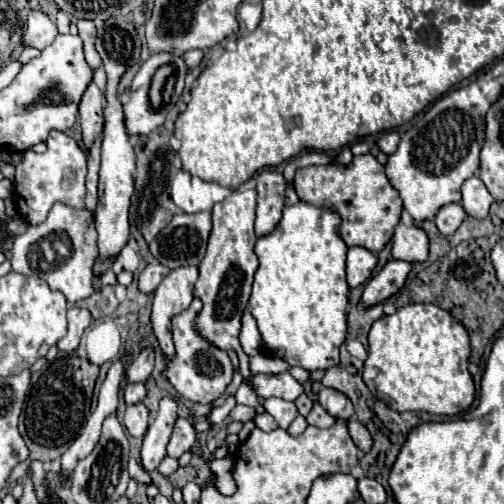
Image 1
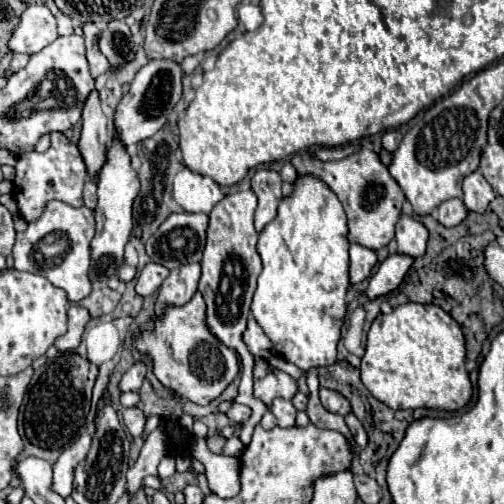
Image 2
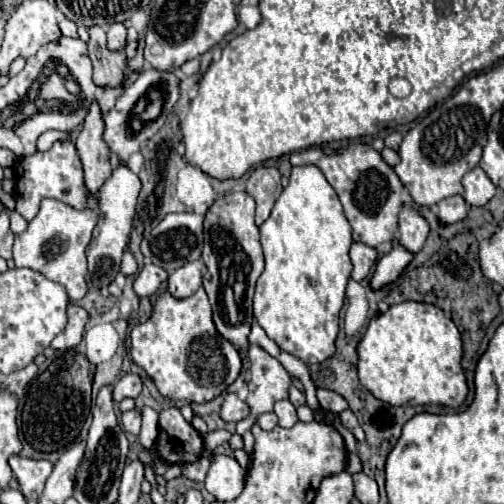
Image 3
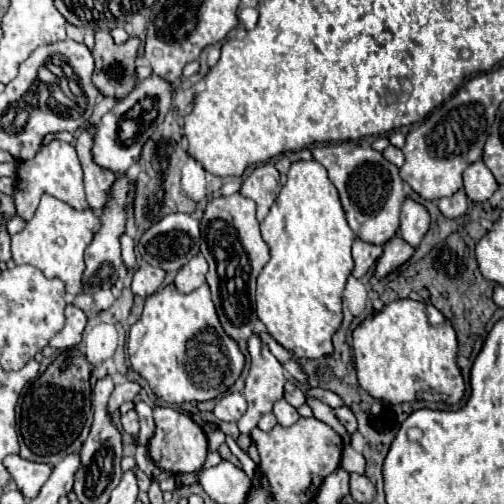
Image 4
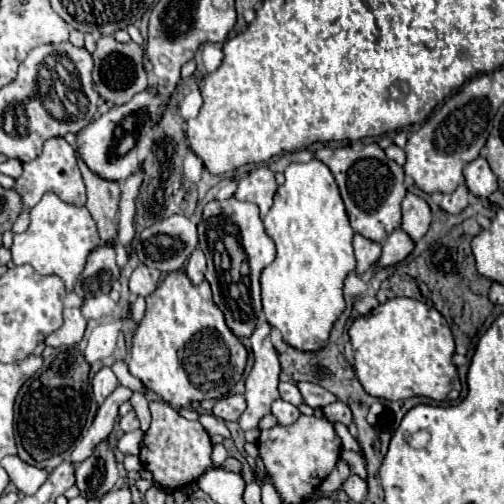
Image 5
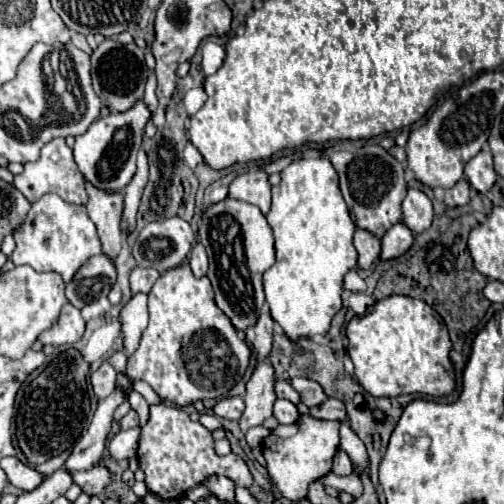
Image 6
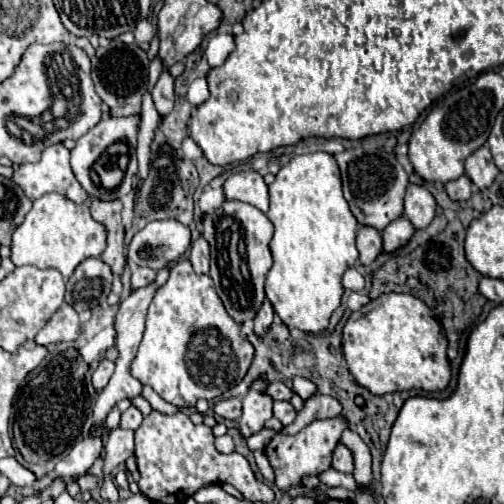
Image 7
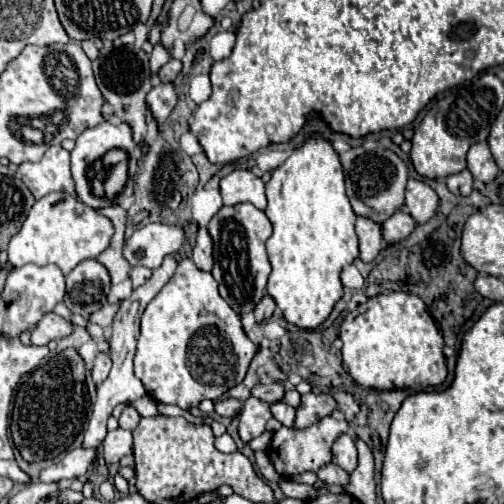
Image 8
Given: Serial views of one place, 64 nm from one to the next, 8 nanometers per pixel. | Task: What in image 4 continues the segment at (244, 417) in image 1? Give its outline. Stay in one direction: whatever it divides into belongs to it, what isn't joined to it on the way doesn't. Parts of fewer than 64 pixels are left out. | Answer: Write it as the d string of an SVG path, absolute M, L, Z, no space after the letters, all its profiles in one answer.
M240 392L222 396L214 408L214 416L224 422L238 422L244 412L246 412L246 400Z

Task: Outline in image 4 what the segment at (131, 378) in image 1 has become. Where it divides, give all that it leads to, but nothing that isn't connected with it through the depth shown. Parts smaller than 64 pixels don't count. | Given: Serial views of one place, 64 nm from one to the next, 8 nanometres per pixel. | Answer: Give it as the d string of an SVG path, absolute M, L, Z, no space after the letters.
M124 380L124 382L120 382L120 384L114 388L114 392L112 392L110 400L108 400L108 410L110 410L110 414L114 414L122 402L134 400L134 398L138 396L138 392L140 392L140 384L138 384L138 382L134 382L134 380Z

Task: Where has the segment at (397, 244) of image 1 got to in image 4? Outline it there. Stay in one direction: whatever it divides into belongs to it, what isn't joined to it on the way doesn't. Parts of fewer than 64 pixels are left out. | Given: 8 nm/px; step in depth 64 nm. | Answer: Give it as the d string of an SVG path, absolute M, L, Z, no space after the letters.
M408 198L402 204L402 212L400 212L400 236L402 236L402 240L412 244L412 248L418 248L422 238L428 232L428 226L430 226L430 216L428 216L426 208Z

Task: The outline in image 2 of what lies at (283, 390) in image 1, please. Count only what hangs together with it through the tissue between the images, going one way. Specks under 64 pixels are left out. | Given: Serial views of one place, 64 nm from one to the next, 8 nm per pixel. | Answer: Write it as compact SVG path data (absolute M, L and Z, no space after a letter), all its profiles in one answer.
M256 358L254 366L254 396L260 398L266 406L270 406L272 398L284 398L292 400L292 396L298 392L298 384L292 376L284 372L272 372L266 362Z

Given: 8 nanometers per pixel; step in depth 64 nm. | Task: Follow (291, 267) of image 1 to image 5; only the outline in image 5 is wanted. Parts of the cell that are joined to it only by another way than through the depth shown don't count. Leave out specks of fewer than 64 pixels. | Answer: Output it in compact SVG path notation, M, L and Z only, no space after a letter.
M314 158L306 164L290 164L284 170L284 176L286 182L278 186L278 192L274 196L274 206L264 218L264 228L276 244L276 260L270 266L266 266L260 276L262 310L266 322L272 328L280 330L282 340L288 346L296 348L298 352L318 352L320 348L324 348L322 344L318 344L318 340L328 342L334 322L344 312L342 286L346 276L356 268L356 260L352 252L354 230L348 224L344 202L340 198L334 176L324 162Z

